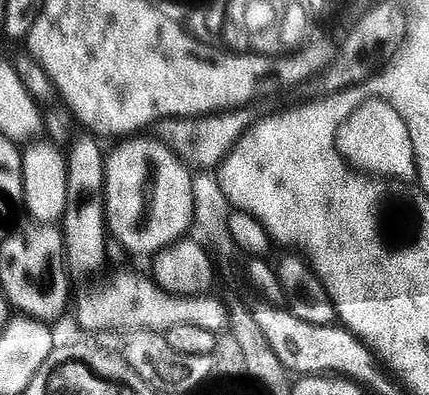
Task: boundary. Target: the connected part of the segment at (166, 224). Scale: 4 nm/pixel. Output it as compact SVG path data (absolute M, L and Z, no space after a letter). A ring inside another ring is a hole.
M128 136L117 141L104 163L104 205L106 221L113 239L116 238L132 254L154 256L172 243L180 241L193 229L194 188L193 171L178 157L167 142L159 137Z

